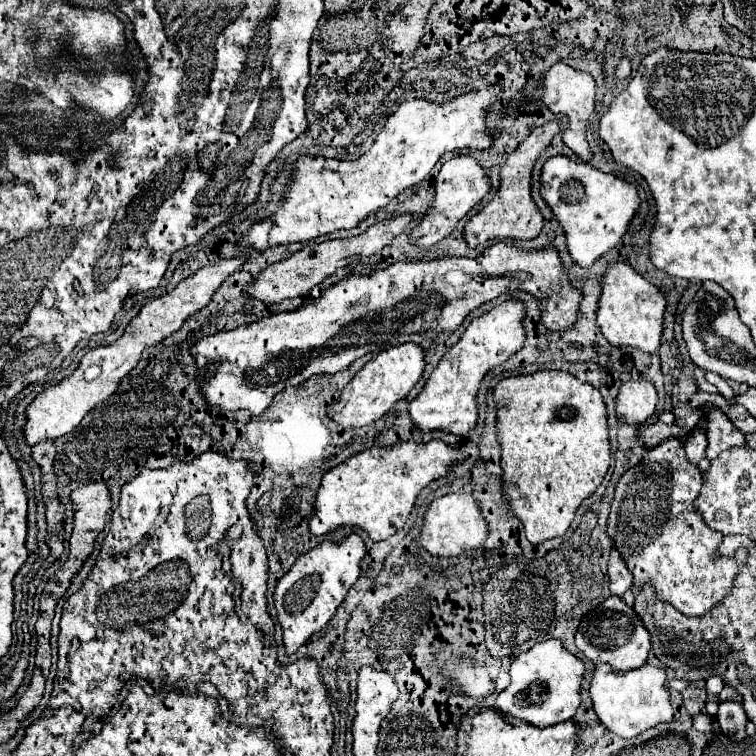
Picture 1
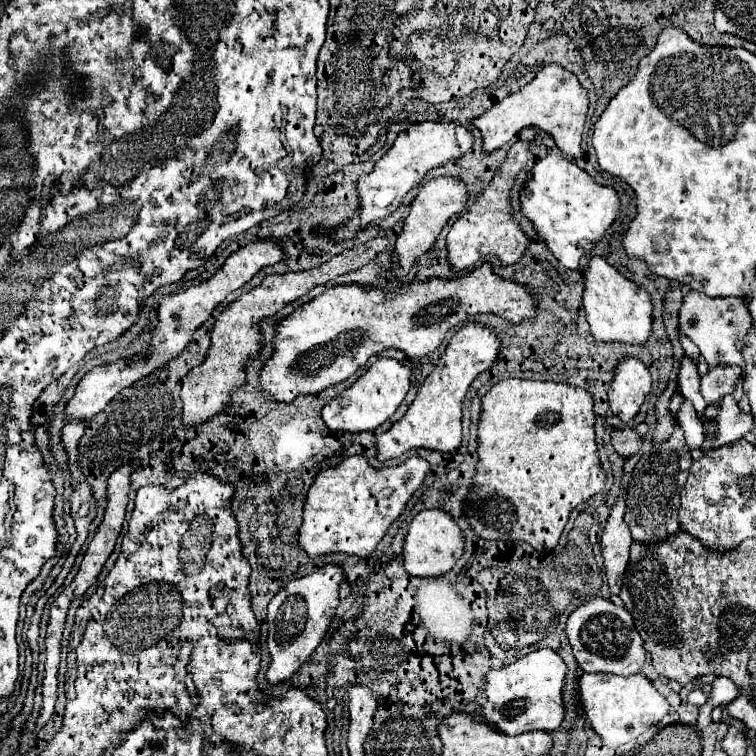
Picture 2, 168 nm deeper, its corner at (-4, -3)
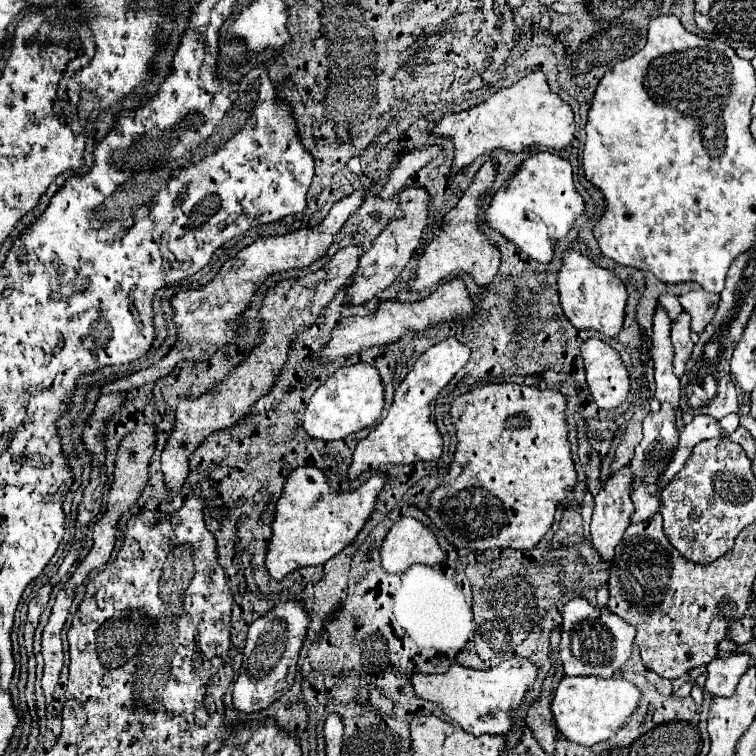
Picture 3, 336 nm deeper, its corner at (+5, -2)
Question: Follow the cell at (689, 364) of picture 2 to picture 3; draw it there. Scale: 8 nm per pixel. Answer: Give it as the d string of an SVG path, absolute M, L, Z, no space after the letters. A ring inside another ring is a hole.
M686 312L672 326L672 344L674 344L674 374L680 378L684 374L686 362L692 354L692 340L690 340L690 316Z

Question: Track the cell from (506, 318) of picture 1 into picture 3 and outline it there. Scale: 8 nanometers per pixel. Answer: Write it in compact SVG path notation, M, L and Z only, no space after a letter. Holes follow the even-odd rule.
M446 338L434 344L424 356L416 360L408 376L402 380L394 394L394 402L388 410L388 416L370 432L364 440L358 442L354 450L354 460L348 468L350 478L356 478L362 472L376 470L380 464L414 464L418 460L438 460L442 454L442 434L436 428L436 398L442 388L456 376L460 368L470 360L470 348L466 348L456 338Z

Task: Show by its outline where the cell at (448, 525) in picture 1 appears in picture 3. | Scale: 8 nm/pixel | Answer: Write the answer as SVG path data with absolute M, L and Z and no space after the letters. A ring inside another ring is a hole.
M400 518L386 534L382 548L382 566L390 574L402 574L412 564L434 566L444 560L436 534L416 518Z

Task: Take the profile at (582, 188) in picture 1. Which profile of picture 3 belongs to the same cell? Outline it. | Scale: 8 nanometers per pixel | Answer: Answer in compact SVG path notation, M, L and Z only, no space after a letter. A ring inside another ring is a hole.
M538 152L522 162L508 188L494 194L486 210L486 222L532 260L548 264L554 260L554 240L566 238L580 214L584 214L584 198L574 186L570 162L550 152Z

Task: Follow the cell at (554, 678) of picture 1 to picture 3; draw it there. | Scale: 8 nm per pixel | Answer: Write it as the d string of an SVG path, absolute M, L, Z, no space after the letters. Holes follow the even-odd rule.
M516 656L488 670L468 668L460 678L458 678L458 668L464 666L452 664L444 674L414 674L412 682L416 694L424 700L438 702L452 722L456 722L474 736L512 732L516 728L514 714L526 702L526 692L536 682L538 666L528 658Z

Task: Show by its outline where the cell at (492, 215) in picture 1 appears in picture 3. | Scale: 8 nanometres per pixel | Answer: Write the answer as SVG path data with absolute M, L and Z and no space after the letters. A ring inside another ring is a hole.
M488 158L482 164L482 168L478 170L470 188L460 198L460 202L444 216L438 232L434 234L434 240L424 250L420 264L416 268L416 278L410 282L412 292L422 292L422 290L442 282L442 278L448 278L448 276L460 274L460 272L472 274L474 280L482 286L492 282L492 278L496 276L496 272L500 268L502 254L494 246L494 242L482 234L482 230L478 226L478 212L486 198L486 190L490 190L494 184L494 178L496 178L496 162L494 162L494 158Z

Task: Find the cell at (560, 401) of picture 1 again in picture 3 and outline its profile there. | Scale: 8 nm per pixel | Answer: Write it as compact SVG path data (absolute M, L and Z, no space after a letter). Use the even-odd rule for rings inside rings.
M502 382L502 384L486 384L480 388L474 388L462 396L458 396L452 402L452 422L456 426L458 432L458 446L456 446L456 454L454 460L450 464L448 476L444 480L444 484L440 484L432 498L430 498L430 506L428 506L428 516L432 518L432 522L440 528L440 532L458 548L472 548L472 550L488 550L488 548L534 548L544 534L550 530L552 522L554 522L554 512L558 508L558 504L574 492L576 482L578 482L578 474L574 468L574 460L570 454L570 442L568 442L568 424L566 424L566 404L568 398L558 392L558 390L550 390L550 388L536 388L536 386L526 386L526 384L510 384L510 382Z

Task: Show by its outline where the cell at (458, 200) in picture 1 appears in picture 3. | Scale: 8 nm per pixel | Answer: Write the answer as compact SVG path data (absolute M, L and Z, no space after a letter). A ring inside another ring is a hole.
M410 184L402 190L400 194L400 202L398 202L398 214L388 222L388 226L378 234L378 238L374 240L372 248L368 248L358 262L358 268L352 276L352 284L348 288L348 302L350 304L364 304L370 298L374 298L378 292L386 290L404 270L404 266L408 264L408 260L412 258L422 232L426 228L426 216L430 210L430 194L426 192L426 188L418 186L418 184Z

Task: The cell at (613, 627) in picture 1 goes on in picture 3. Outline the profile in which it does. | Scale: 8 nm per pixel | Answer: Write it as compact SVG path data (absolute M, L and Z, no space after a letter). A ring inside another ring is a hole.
M584 596L572 598L562 610L562 642L560 660L564 664L566 676L620 676L620 668L630 660L632 646L636 638L636 628L626 624L620 616L612 612L602 612L592 606Z

